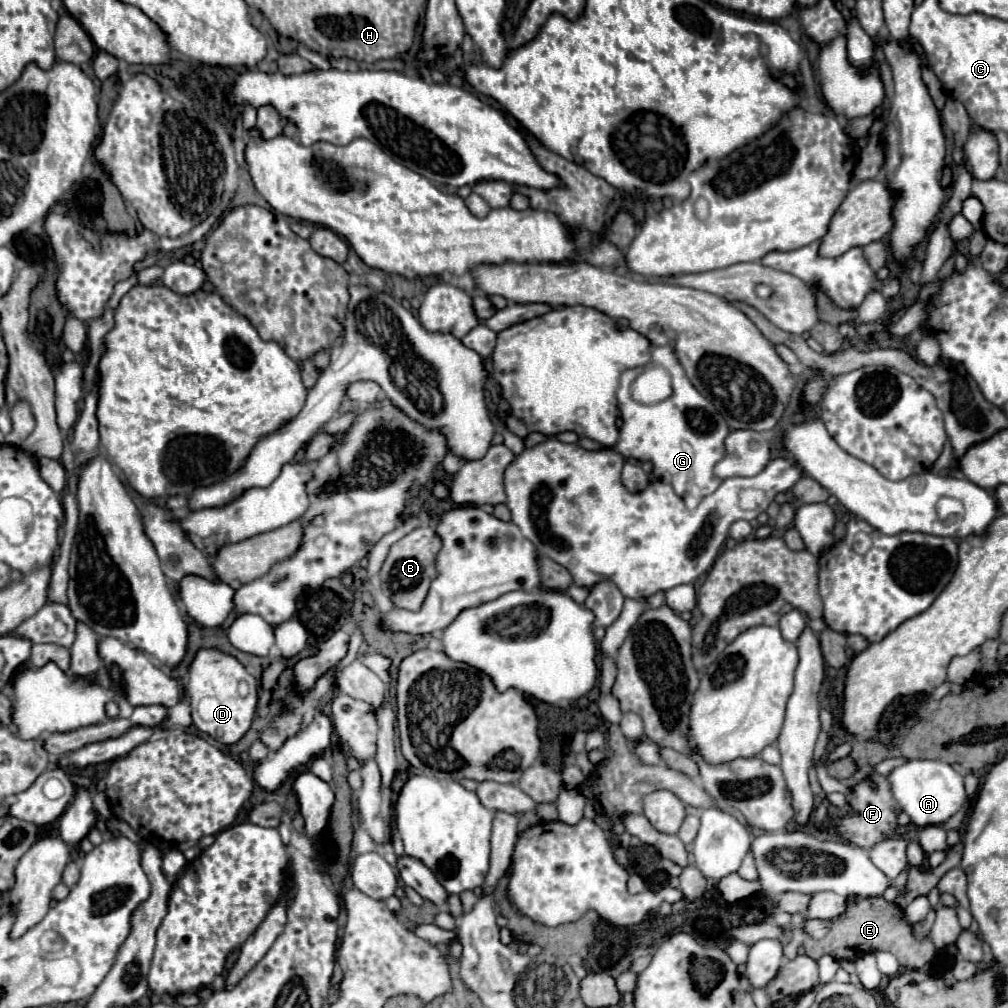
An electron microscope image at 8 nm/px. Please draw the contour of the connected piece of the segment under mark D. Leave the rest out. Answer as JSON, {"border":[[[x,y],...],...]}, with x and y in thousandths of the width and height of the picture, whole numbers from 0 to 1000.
{"border":[[[213,642],[197,644],[188,660],[184,684],[191,701],[191,719],[197,725],[229,739],[235,737],[249,721],[255,699],[255,676],[231,650]]]}

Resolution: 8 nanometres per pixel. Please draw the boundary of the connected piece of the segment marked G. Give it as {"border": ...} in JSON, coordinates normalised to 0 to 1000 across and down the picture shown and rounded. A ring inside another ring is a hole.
{"border":[[[664,338],[662,342],[656,342],[656,344],[652,344],[652,346],[648,346],[648,350],[646,350],[646,360],[644,360],[642,364],[638,364],[638,366],[628,366],[628,368],[620,368],[620,370],[618,370],[618,374],[616,374],[616,386],[612,388],[612,396],[614,396],[614,408],[616,408],[618,422],[616,422],[616,432],[614,432],[614,439],[610,441],[610,445],[612,445],[616,451],[620,451],[620,454],[622,455],[630,454],[634,455],[634,457],[646,457],[646,459],[648,459],[648,473],[650,473],[650,475],[654,475],[654,477],[660,477],[660,479],[668,481],[670,489],[672,489],[672,491],[680,497],[680,501],[682,501],[684,505],[689,505],[689,503],[691,503],[691,499],[693,499],[699,491],[707,489],[707,487],[715,481],[715,475],[707,469],[707,463],[709,463],[709,459],[711,459],[711,457],[715,457],[715,455],[719,453],[719,434],[725,430],[725,428],[723,428],[723,422],[721,422],[721,418],[715,414],[715,410],[709,406],[709,402],[707,402],[703,396],[699,396],[695,390],[691,390],[691,386],[688,384],[688,380],[682,376],[682,372],[680,372],[678,364],[676,364],[676,360],[674,360],[674,356],[672,356],[672,352],[670,352],[670,340],[668,340],[668,338]],[[646,362],[654,362],[654,364],[658,364],[658,366],[666,372],[668,392],[666,392],[666,394],[662,394],[660,398],[650,400],[650,402],[636,402],[636,400],[632,400],[632,398],[626,394],[626,384],[624,384],[624,380],[628,380],[628,376],[630,376],[632,372],[636,372],[636,370],[638,370],[642,364],[646,364]]]}

